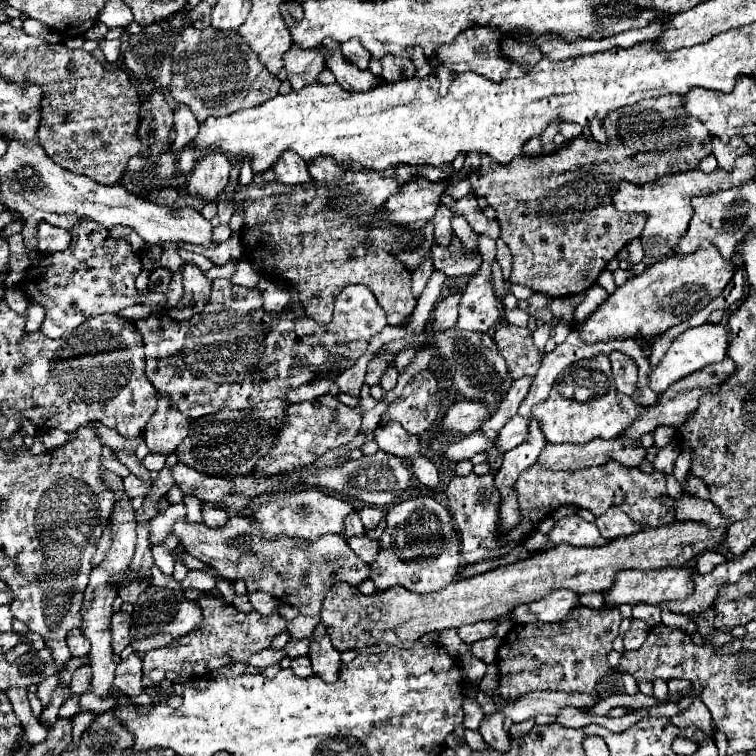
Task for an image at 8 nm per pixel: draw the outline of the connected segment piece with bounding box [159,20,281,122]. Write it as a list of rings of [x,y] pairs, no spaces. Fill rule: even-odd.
[[[159,20],[161,30],[167,36],[179,34],[171,58],[175,62],[173,80],[171,80],[171,96],[177,102],[187,104],[199,122],[205,122],[209,116],[227,116],[243,108],[255,108],[279,94],[281,80],[273,76],[269,70],[263,70],[255,52],[239,38],[239,32],[223,34],[223,30],[203,28],[197,30],[193,26],[183,26],[175,30],[169,20]]]

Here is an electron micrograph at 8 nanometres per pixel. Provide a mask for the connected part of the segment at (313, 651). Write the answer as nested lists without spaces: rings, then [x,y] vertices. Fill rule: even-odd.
[[[327,634],[311,638],[307,656],[309,656],[313,672],[317,676],[321,676],[327,682],[335,682],[339,678],[341,658],[339,658],[339,652],[333,648],[331,640],[327,638]]]

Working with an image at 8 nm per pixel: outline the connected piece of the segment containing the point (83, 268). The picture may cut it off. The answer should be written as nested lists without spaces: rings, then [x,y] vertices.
[[[93,220],[79,222],[73,230],[73,244],[65,252],[31,256],[31,268],[23,282],[25,294],[31,302],[47,308],[41,332],[49,338],[61,338],[65,332],[75,330],[85,320],[99,314],[117,314],[119,310],[135,304],[167,308],[165,294],[141,294],[135,288],[135,278],[141,272],[141,260],[131,252],[129,242],[113,240],[109,230]]]

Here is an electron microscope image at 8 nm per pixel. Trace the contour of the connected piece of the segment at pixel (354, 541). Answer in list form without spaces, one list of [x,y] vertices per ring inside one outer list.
[[[361,536],[361,538],[347,538],[347,544],[349,548],[363,560],[363,562],[373,562],[377,552],[379,552],[379,542],[377,540],[371,540],[367,536]]]

